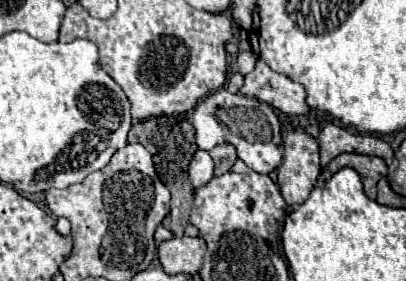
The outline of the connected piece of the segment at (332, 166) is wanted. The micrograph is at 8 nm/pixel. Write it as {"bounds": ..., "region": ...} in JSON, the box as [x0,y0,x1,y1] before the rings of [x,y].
{"bounds":[320,154,382,198],"region":[[[340,154],[336,156],[320,174],[320,182],[328,180],[332,174],[336,174],[340,168],[354,168],[364,184],[364,192],[368,198],[376,198],[376,182],[382,178],[382,158],[376,156],[364,156],[364,154]]]}

